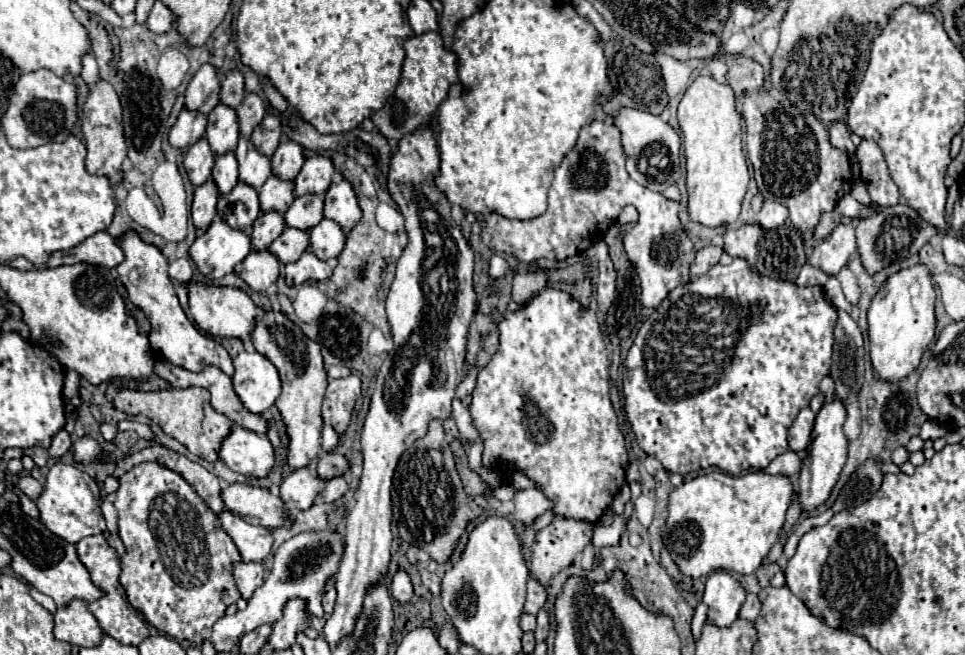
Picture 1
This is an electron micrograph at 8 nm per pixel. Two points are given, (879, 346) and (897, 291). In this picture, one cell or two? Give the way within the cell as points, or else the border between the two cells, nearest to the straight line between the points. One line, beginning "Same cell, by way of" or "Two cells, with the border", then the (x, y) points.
Same cell, by way of (888, 306)

